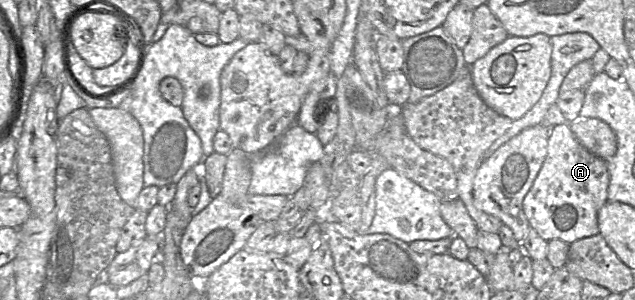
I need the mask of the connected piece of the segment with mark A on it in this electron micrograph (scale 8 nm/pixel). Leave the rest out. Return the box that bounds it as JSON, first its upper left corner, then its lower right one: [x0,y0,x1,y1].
[523,124,609,244]

